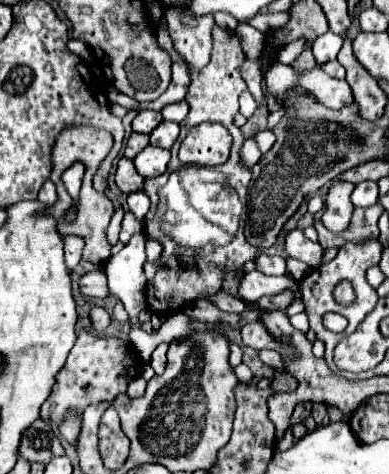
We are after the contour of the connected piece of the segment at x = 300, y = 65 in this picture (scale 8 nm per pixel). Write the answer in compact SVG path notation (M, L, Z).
M310 44L305 45L304 51L301 52L301 56L297 56L297 60L291 64L293 70L297 70L297 72L301 72L301 74L306 70L312 69L315 65L316 61L312 54Z

